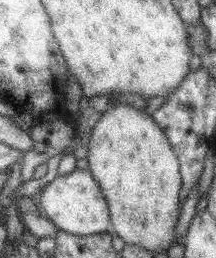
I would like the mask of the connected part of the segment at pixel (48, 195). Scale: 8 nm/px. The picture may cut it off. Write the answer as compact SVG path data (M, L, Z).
M75 167L69 175L56 176L34 196L34 199L41 213L61 231L71 235L111 232L106 201L88 170L79 170Z

